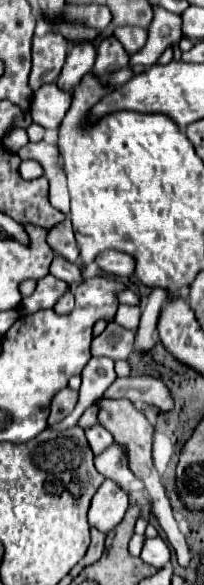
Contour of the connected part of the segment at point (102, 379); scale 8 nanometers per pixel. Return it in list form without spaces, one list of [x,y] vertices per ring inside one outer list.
[[[91,358],[91,362],[83,368],[81,378],[83,378],[83,384],[79,390],[79,404],[65,420],[61,420],[59,424],[48,426],[51,430],[67,430],[67,428],[75,426],[77,420],[81,418],[81,414],[93,404],[93,400],[103,396],[103,392],[109,388],[109,384],[117,378],[115,370],[113,370],[113,360]]]

